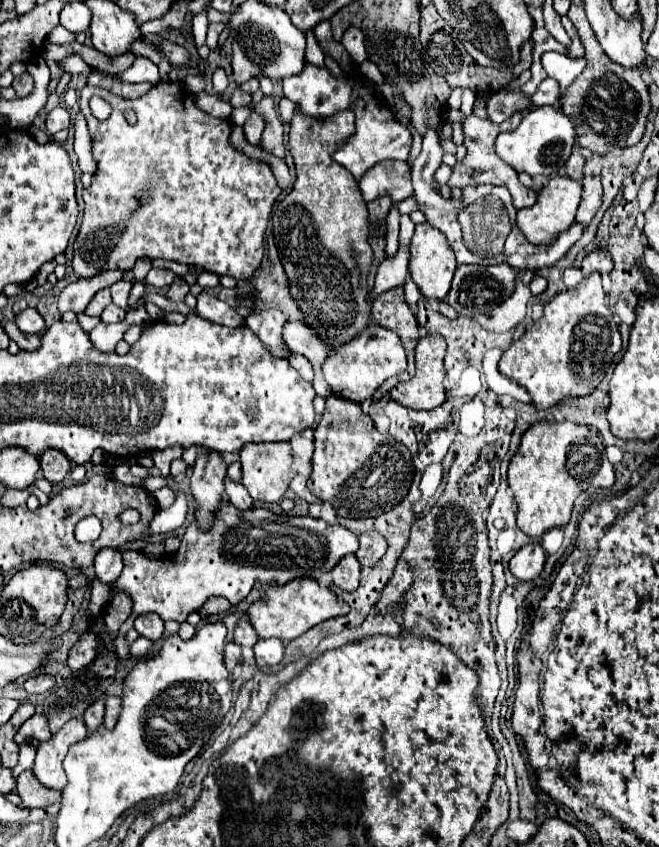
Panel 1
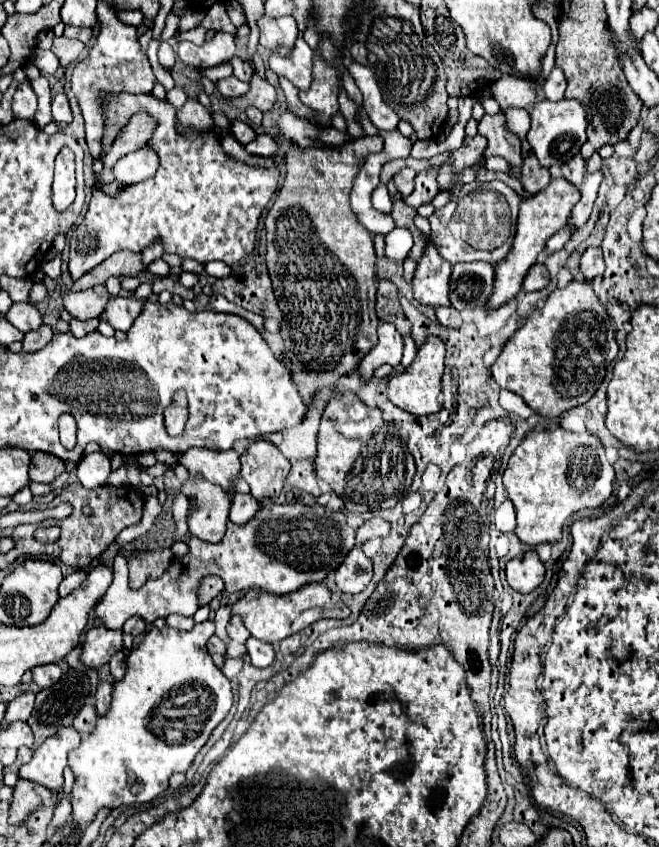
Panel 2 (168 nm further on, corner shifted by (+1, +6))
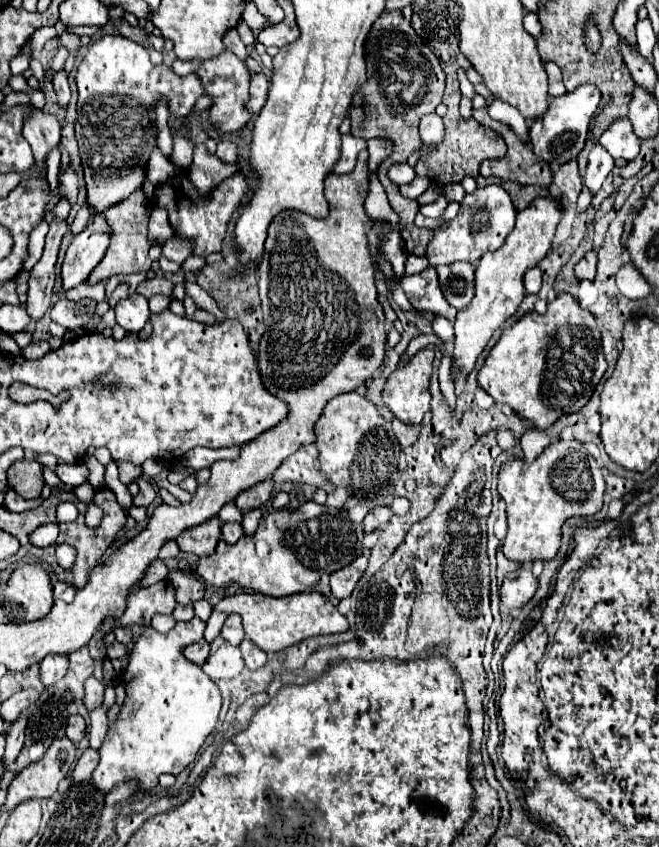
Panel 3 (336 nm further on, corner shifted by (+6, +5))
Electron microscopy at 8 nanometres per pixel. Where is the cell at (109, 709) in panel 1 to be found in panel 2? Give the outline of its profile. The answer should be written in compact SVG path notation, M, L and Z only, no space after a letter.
M98 682L96 688L96 712L98 716L104 716L110 710L112 704L112 684L110 682Z

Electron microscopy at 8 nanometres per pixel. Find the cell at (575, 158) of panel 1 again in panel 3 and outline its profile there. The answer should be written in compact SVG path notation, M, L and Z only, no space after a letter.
M567 161L565 165L561 165L555 173L553 173L553 183L555 187L561 191L561 195L565 197L567 205L575 205L577 197L581 193L581 177L577 171L577 161Z

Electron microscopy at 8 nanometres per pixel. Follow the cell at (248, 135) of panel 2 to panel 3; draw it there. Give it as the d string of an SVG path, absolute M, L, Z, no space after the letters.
M221 139L217 143L217 157L223 161L223 163L235 163L237 161L237 145L229 139Z

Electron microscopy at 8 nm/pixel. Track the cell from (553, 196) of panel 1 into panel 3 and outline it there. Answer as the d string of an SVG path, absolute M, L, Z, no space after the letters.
M539 197L533 201L533 205L517 213L515 229L509 233L505 245L481 257L475 269L475 297L469 307L457 311L457 319L455 319L453 365L461 373L469 375L473 371L475 361L481 355L481 351L487 347L493 331L501 327L517 311L519 303L525 297L523 275L527 269L535 267L551 249L551 241L561 217L563 217L563 211L553 199Z

